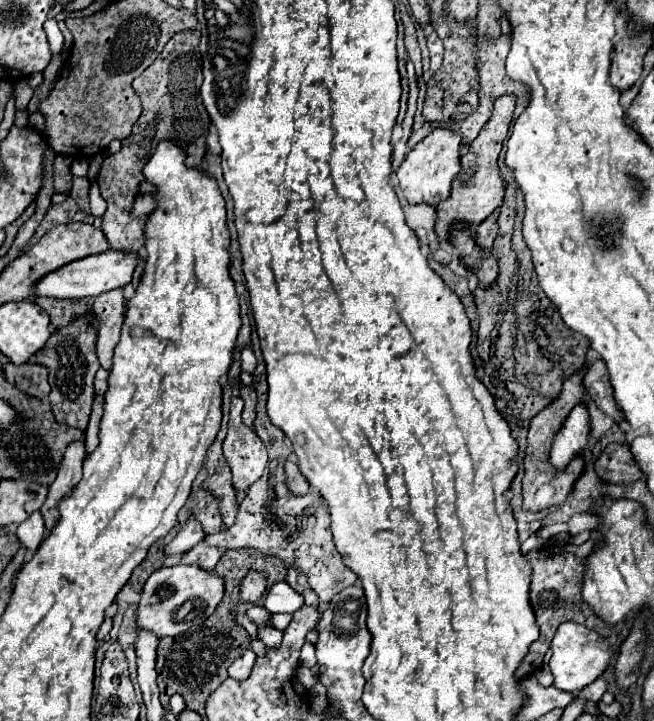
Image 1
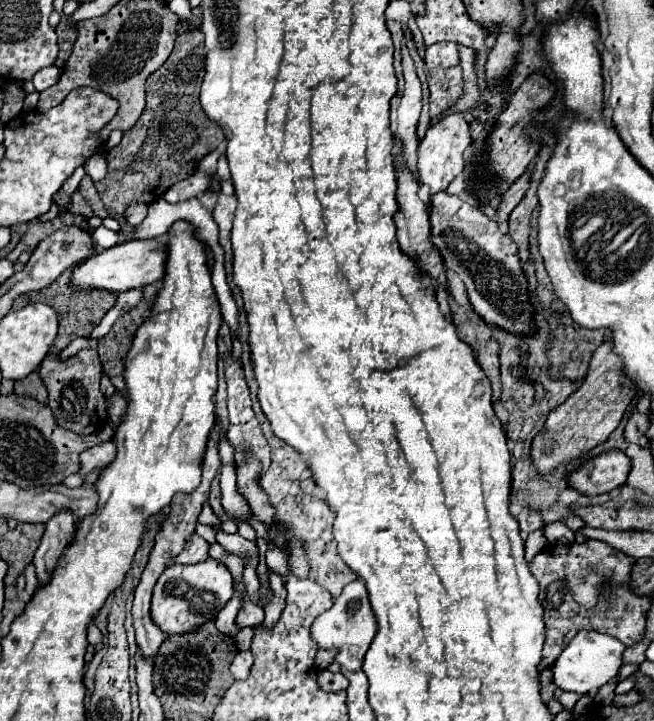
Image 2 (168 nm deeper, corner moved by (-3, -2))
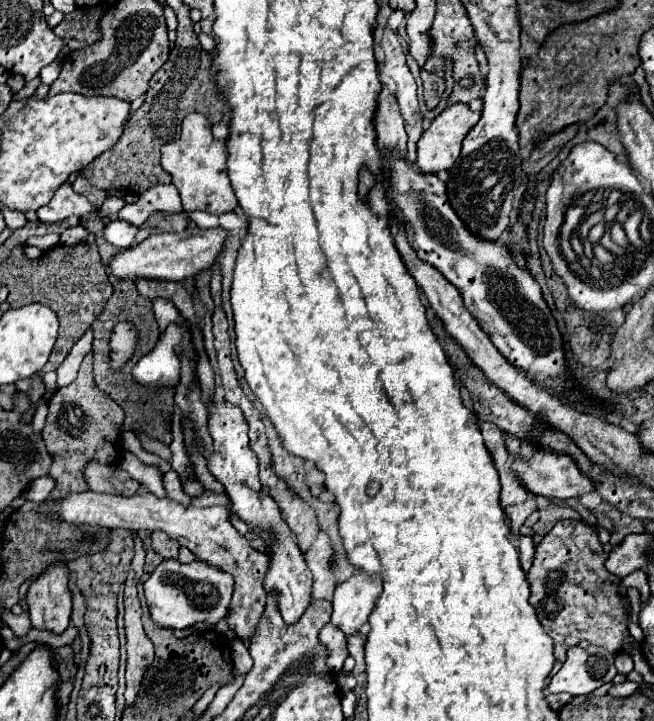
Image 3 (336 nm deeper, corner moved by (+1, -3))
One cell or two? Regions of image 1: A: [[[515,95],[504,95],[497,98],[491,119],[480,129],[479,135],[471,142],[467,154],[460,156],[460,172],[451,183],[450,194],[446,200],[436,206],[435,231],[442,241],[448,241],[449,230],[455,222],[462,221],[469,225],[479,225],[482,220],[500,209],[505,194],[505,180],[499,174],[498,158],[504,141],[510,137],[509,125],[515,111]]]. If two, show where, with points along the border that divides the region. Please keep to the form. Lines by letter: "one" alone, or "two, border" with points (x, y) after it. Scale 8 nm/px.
A: one

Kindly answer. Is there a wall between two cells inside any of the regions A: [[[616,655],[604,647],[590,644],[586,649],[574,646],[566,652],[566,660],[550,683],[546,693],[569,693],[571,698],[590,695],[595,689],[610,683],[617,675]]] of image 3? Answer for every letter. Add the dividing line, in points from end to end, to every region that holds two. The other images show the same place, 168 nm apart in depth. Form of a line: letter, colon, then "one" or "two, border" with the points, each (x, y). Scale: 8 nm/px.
A: one

